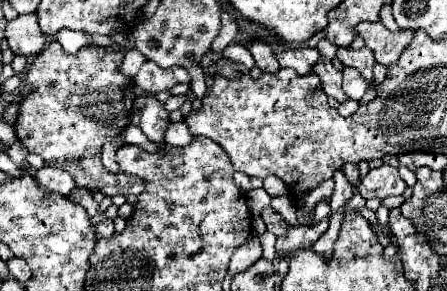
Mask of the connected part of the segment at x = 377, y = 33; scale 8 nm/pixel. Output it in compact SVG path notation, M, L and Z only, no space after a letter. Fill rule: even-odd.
M361 23L357 25L357 35L363 37L365 47L369 47L375 55L375 61L379 65L393 65L397 63L397 57L401 51L409 45L413 39L413 31L389 31L383 23Z

